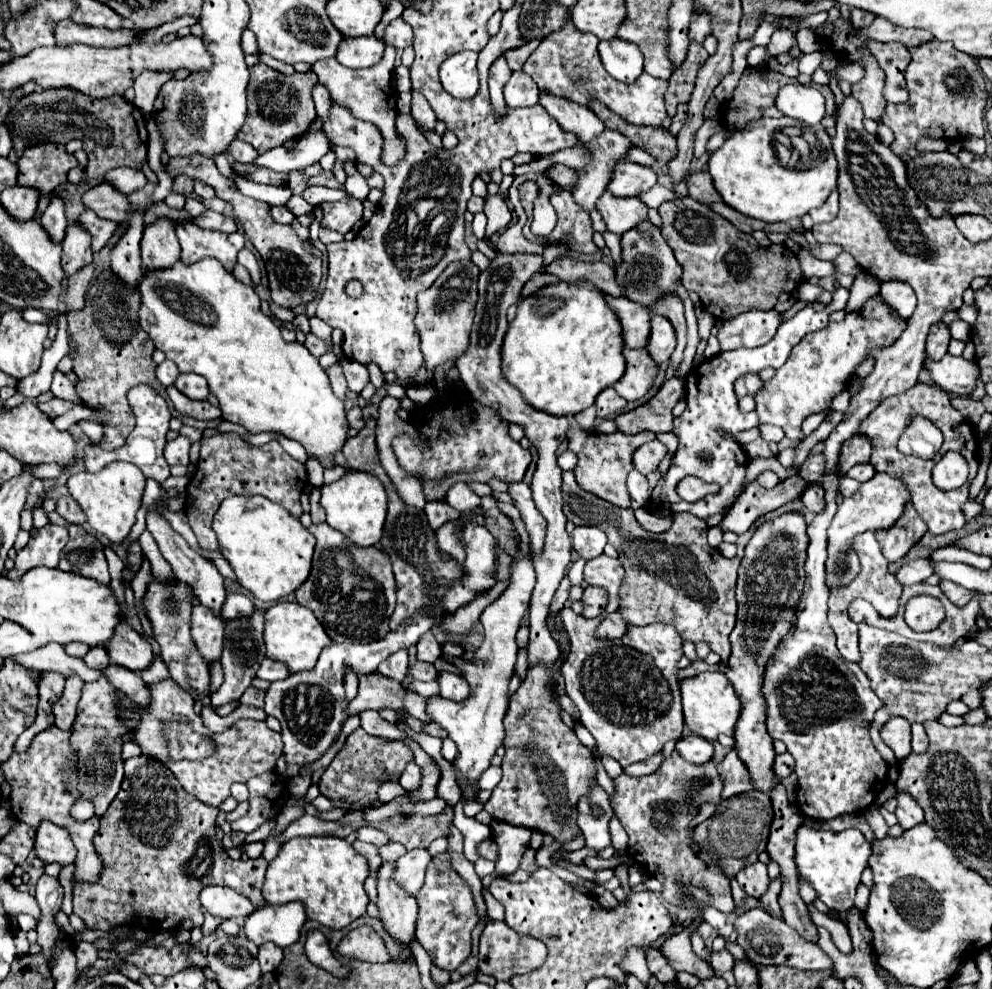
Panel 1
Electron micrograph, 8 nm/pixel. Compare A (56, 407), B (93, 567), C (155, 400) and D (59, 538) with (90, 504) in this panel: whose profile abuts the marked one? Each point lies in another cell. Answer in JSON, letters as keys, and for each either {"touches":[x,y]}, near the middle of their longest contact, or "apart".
{"A":"apart","B":{"touches":[93,532]},"C":{"touches":[120,460]},"D":"apart"}

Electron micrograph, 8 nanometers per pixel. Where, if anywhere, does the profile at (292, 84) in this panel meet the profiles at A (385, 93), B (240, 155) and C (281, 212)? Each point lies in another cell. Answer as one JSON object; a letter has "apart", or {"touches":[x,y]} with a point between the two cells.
{"A":{"touches":[316,74]},"B":{"touches":[248,143]},"C":"apart"}

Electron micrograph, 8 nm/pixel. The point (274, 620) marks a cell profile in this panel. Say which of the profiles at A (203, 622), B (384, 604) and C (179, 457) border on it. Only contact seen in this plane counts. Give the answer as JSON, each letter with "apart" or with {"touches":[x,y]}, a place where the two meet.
{"A":"apart","B":{"touches":[316,619]},"C":"apart"}

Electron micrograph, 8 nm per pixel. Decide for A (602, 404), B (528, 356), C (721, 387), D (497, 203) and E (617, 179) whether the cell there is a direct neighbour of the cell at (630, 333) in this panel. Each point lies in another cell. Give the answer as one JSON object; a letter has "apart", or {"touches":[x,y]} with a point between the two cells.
{"A":"apart","B":{"touches":[616,317]},"C":"apart","D":"apart","E":"apart"}

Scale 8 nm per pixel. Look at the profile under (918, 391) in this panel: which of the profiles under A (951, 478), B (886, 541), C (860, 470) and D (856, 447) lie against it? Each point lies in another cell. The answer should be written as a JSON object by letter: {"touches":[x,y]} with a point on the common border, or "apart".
{"A":{"touches":[963,483]},"B":{"touches":[920,515]},"C":{"touches":[873,465]},"D":{"touches":[870,441]}}

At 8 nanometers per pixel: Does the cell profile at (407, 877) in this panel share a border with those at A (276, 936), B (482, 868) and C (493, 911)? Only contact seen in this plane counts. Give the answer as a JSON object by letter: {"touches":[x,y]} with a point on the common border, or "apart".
{"A":"apart","B":"apart","C":"apart"}

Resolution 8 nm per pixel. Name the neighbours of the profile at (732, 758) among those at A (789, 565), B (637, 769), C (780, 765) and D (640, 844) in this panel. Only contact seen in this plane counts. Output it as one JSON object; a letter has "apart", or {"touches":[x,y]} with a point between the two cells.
{"A":{"touches":[745,765]},"B":"apart","C":"apart","D":{"touches":[722,781]}}

